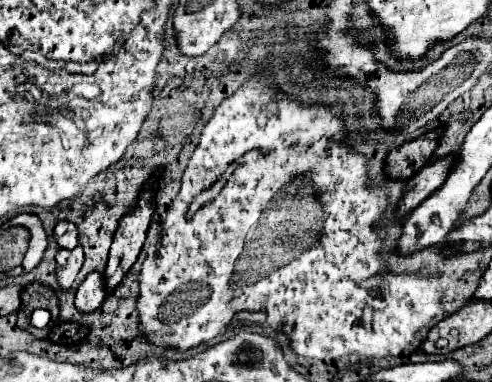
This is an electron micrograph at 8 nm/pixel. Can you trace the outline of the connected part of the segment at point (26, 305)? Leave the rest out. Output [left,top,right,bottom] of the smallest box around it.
[16,282,58,330]

